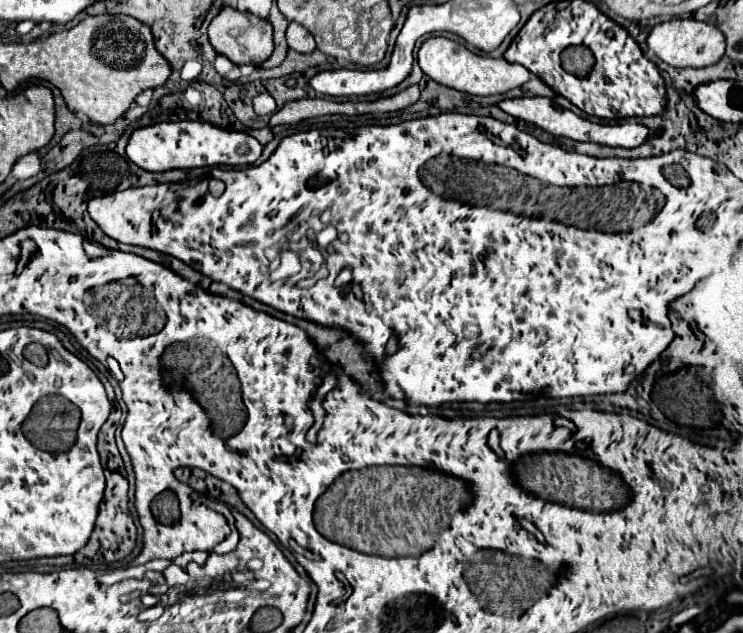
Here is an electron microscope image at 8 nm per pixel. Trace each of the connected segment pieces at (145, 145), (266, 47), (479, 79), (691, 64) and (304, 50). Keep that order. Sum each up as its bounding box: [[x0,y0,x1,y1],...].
[[126,122,262,172],[208,8,274,66],[418,38,530,96],[648,20,724,68],[286,22,316,54]]

